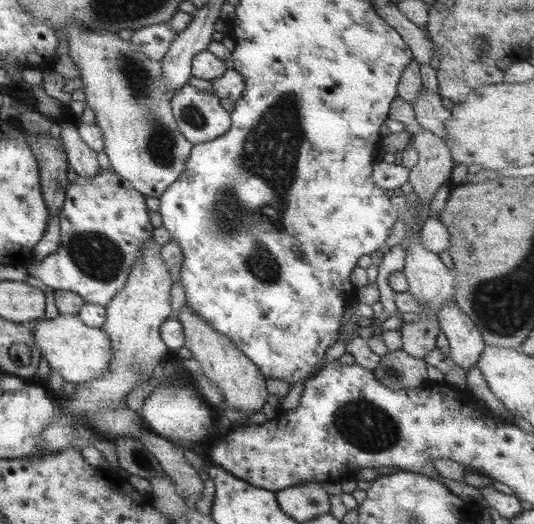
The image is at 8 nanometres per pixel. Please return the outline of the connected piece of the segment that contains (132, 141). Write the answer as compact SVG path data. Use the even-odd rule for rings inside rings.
M77 22L65 28L70 43L70 57L80 68L85 93L85 103L94 112L95 123L100 126L104 137L104 153L110 159L110 165L122 179L129 181L134 189L148 197L160 197L169 185L178 181L188 161L193 146L178 129L172 109L172 96L161 83L161 61L152 61L133 49L129 41L123 41L117 34L94 32Z

